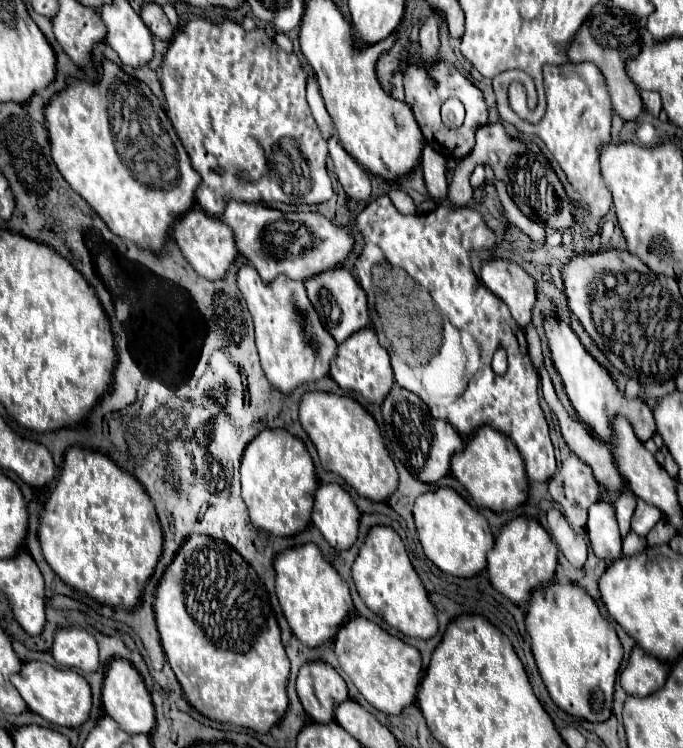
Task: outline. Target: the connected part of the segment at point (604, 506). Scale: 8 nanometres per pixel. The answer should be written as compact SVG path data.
M599 500L599 504L593 504L589 508L587 534L597 558L613 562L621 556L621 536L615 520L615 510L611 508L611 504Z

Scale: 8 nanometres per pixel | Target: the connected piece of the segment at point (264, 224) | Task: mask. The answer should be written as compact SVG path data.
M231 198L221 220L233 228L239 254L243 254L257 268L265 284L271 284L279 274L293 280L307 280L337 268L355 244L351 234L347 234L341 226L335 226L319 212L281 212Z

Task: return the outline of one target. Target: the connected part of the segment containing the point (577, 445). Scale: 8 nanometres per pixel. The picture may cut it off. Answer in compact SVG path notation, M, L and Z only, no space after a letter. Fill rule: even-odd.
M541 366L541 368L537 368L537 372L541 378L543 398L549 404L549 408L555 412L559 426L561 426L561 434L563 434L567 446L571 448L571 452L577 454L579 458L585 458L585 462L589 462L589 466L593 466L593 474L597 474L597 480L603 486L607 486L613 492L621 492L625 486L621 486L617 472L613 472L613 460L609 458L607 446L601 440L593 438L591 432L585 428L585 424L569 418L569 414L565 412L563 404L559 402L555 390L553 390L547 370Z

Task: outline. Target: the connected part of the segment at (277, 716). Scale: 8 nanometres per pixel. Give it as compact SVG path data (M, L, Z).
M193 534L165 570L155 594L155 618L161 644L189 704L209 720L231 722L255 732L269 732L289 710L289 660L281 644L279 626L269 596L255 570L229 544Z

